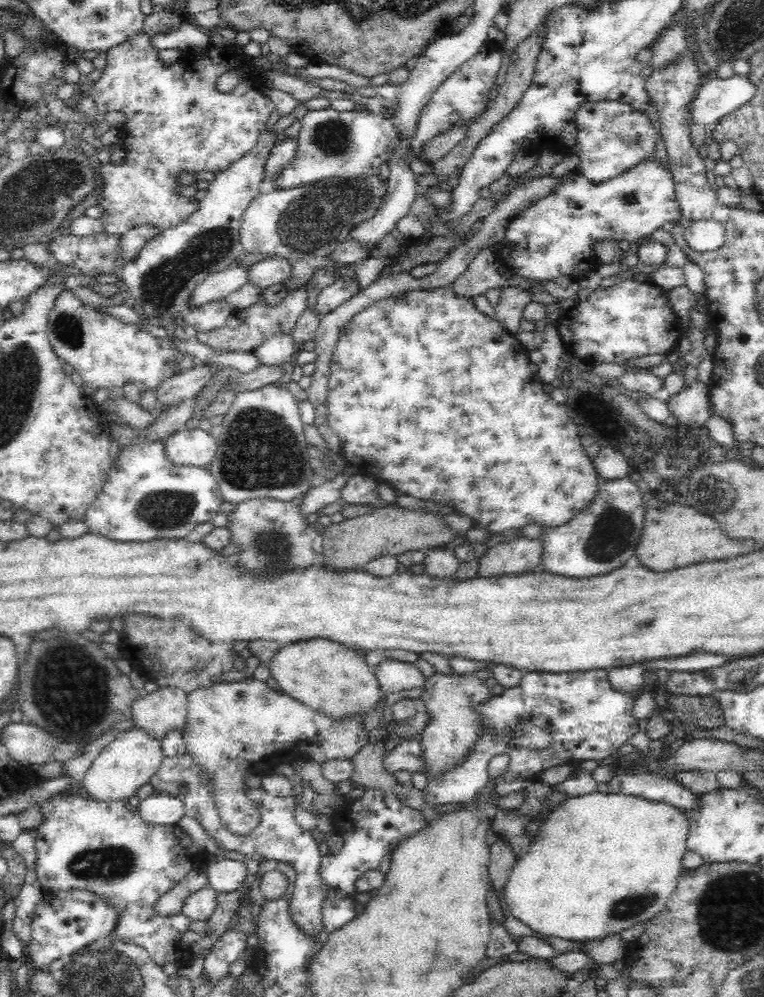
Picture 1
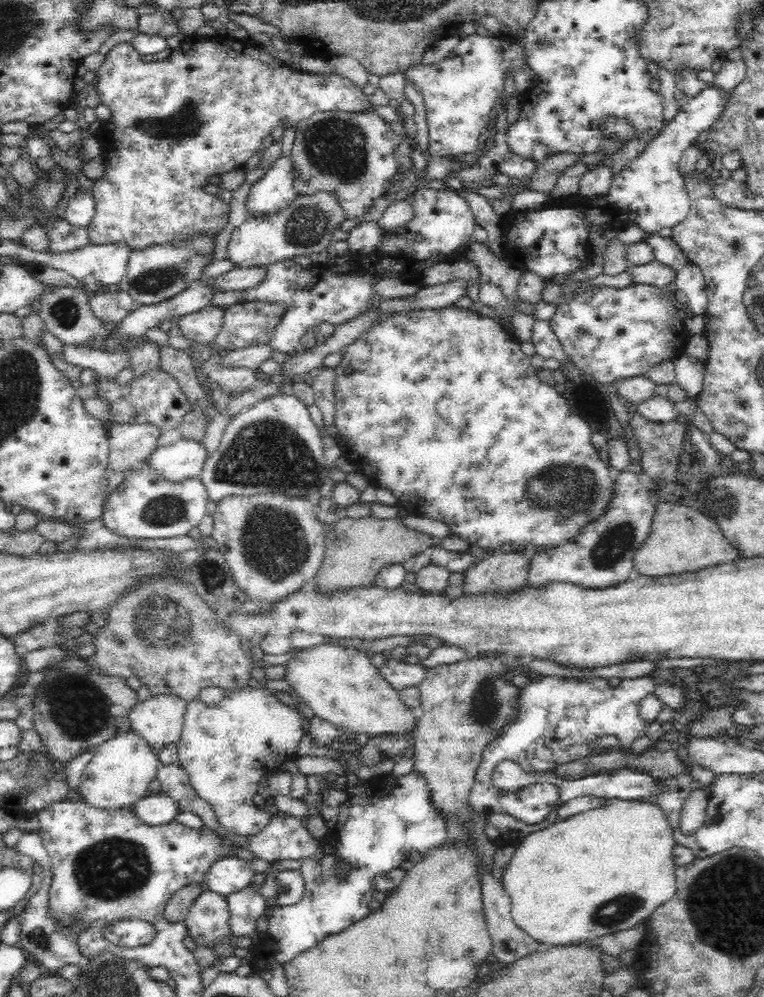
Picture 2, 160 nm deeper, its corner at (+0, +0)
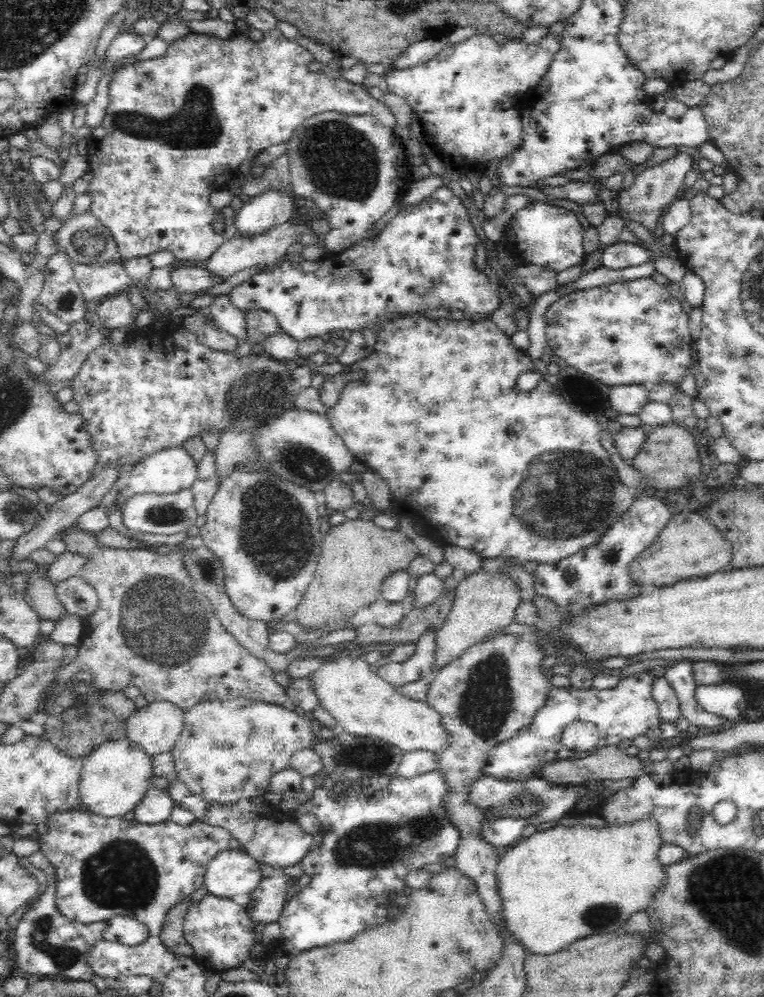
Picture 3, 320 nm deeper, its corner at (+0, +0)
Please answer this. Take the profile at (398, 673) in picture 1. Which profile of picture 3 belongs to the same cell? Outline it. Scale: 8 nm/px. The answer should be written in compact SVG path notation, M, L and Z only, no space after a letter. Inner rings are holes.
M427 637L416 642L416 650L410 660L403 663L388 662L374 669L378 677L385 679L395 689L402 685L429 679L433 675L435 641Z

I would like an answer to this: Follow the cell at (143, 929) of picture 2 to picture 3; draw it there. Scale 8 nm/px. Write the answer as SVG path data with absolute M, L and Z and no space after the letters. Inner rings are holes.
M36 852L27 860L34 868L46 873L47 880L46 890L29 903L28 910L15 927L15 941L13 943L16 954L14 954L14 963L18 966L17 969L31 980L56 978L57 980L91 981L96 974L87 963L86 957L89 950L98 941L104 940L114 942L119 946L138 948L138 945L148 938L146 926L142 922L126 916L114 916L108 921L86 924L82 934L72 934L68 938L62 938L62 934L58 934L58 930L62 926L73 925L76 922L64 917L64 914L56 906L56 870L44 852Z

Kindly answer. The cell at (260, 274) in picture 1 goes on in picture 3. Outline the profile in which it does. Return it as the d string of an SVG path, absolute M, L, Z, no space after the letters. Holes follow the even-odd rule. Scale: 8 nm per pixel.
M172 266L169 277L171 280L171 288L178 292L200 292L206 290L214 284L220 284L220 279L214 277L206 269L188 267L188 266Z

